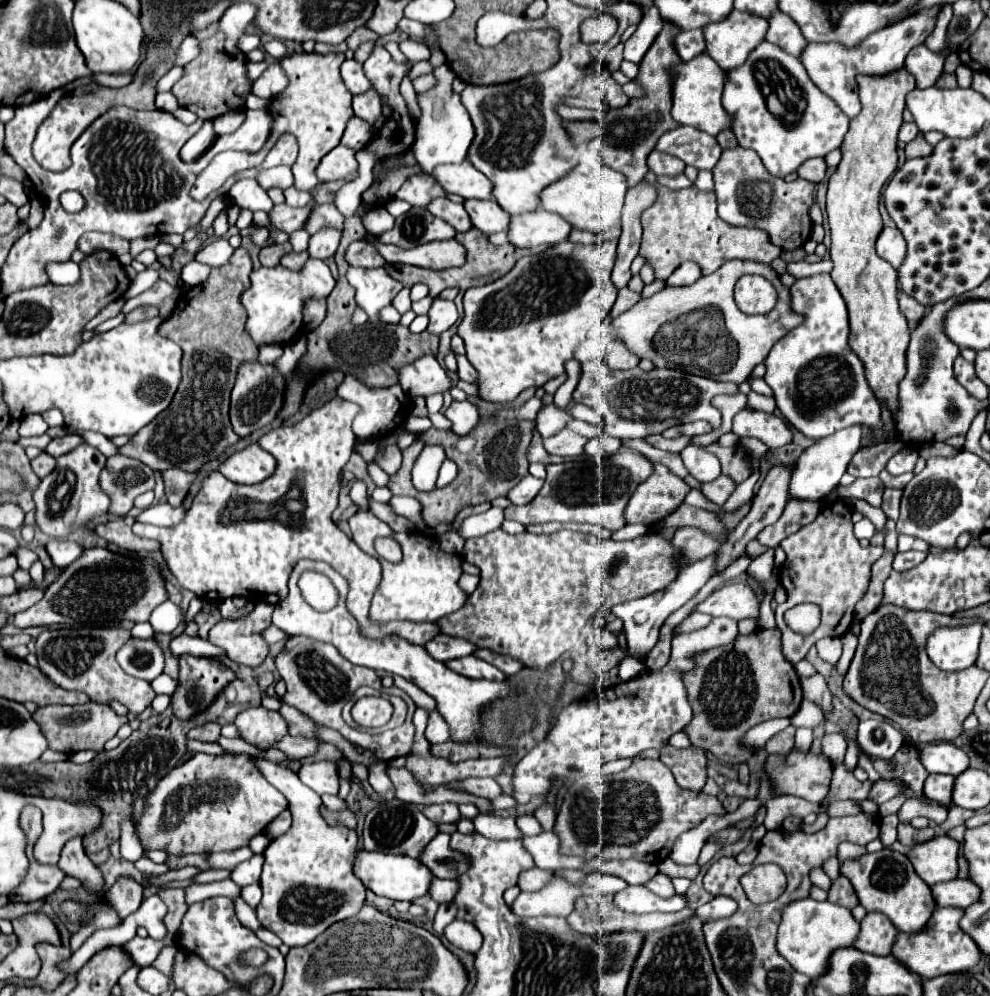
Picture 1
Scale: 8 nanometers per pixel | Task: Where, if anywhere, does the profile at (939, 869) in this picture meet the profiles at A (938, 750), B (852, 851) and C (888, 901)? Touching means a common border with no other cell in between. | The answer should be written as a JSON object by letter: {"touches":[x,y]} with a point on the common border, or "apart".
{"A":"apart","B":"apart","C":{"touches":[917,872]}}

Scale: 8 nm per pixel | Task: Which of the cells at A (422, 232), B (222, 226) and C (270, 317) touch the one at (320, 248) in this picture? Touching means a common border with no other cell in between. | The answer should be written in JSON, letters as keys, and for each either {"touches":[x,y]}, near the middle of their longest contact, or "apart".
{"A":"apart","B":"apart","C":{"touches":[317,258]}}

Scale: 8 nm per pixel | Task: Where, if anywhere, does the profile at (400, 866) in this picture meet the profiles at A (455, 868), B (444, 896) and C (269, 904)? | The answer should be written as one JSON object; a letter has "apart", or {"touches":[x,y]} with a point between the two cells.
{"A":{"touches":[427,867]},"B":{"touches":[429,886]},"C":{"touches":[356,874]}}

